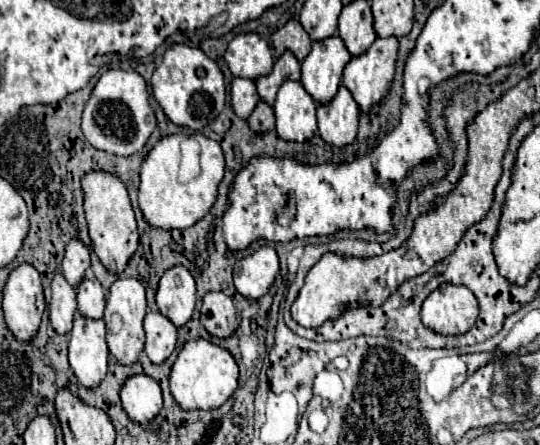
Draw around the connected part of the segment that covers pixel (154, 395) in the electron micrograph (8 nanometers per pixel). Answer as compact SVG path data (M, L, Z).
M144 373L128 377L120 389L120 397L128 417L142 425L154 419L162 409L162 389L156 379Z

